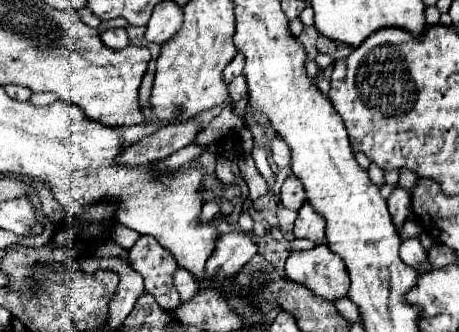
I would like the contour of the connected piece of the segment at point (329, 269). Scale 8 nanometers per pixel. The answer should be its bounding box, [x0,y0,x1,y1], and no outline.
[285,244,349,302]

